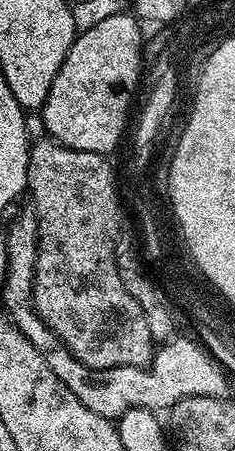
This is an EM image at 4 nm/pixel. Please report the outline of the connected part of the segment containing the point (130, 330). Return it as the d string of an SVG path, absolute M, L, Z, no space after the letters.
M42 140L32 143L29 147L29 163L27 164L27 198L30 198L31 208L37 217L39 228L39 248L37 249L37 264L35 266L35 280L33 281L33 306L59 340L69 351L83 364L94 366L96 370L111 368L112 366L144 366L148 367L153 361L155 343L151 331L147 326L143 308L136 302L123 286L117 271L117 237L119 236L119 200L117 199L118 179L113 179L113 170L109 167L110 159L103 154L95 152L83 152L70 146L64 146L62 142Z

